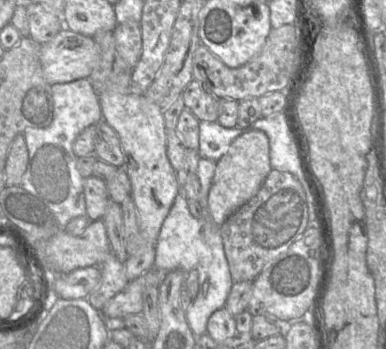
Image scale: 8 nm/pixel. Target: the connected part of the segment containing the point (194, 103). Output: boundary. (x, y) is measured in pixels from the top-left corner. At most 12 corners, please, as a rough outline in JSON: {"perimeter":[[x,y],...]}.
{"perimeter":[[193,79],[183,91],[199,121],[217,122],[218,100]]}

